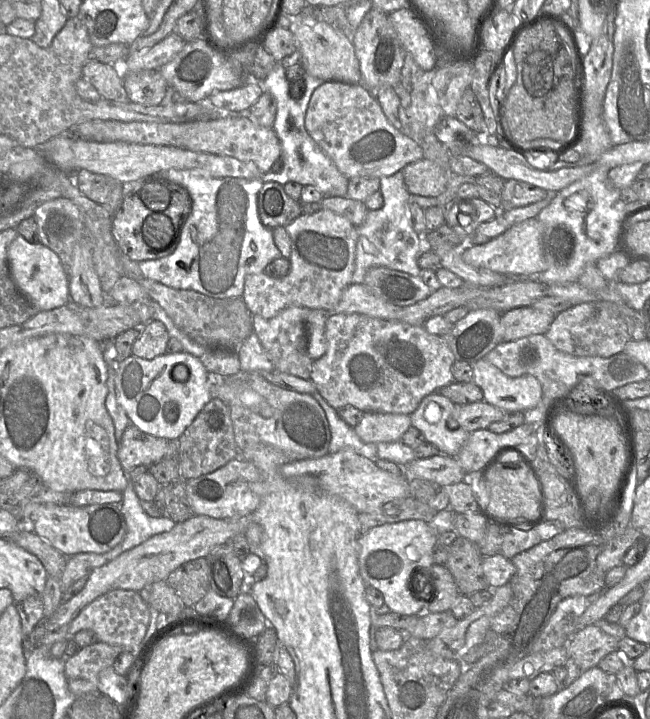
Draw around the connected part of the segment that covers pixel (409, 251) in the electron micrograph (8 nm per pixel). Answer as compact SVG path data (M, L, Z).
M401 171L380 178L379 191L383 197L383 206L379 210L369 210L364 222L358 226L358 240L355 254L353 283L363 283L365 274L372 267L386 267L420 276L421 269L417 257L423 251L423 236L418 236L410 219L410 194L405 186Z

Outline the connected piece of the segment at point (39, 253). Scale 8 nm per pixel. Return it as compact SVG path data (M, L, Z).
M18 234L8 248L8 262L16 287L38 311L54 310L70 301L68 276L50 248L30 243Z

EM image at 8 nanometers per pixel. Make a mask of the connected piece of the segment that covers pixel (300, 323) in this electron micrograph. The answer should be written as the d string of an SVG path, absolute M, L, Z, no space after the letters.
M289 307L270 319L264 319L259 315L252 316L253 331L274 368L304 380L310 379L313 364L307 351L306 332L307 318L311 311L311 309L304 307Z

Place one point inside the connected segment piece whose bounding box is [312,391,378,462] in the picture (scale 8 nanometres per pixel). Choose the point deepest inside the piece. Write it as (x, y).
(343, 436)

